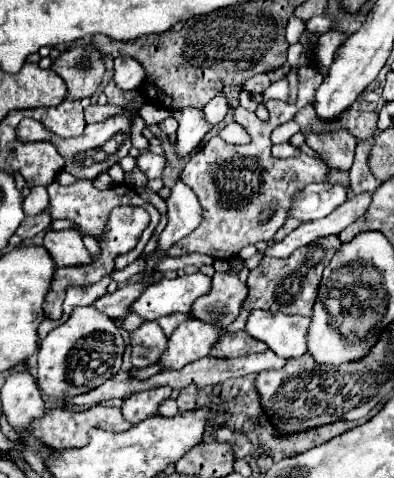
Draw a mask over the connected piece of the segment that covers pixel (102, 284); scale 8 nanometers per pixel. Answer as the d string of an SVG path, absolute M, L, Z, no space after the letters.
M104 276L102 280L98 280L98 282L90 284L90 286L84 286L84 288L72 286L72 288L68 288L66 300L64 300L64 314L62 314L60 320L66 322L68 316L72 314L72 310L76 306L86 306L86 304L92 304L96 298L100 298L106 292L106 288L108 288L110 282L112 282L112 278L110 276Z

